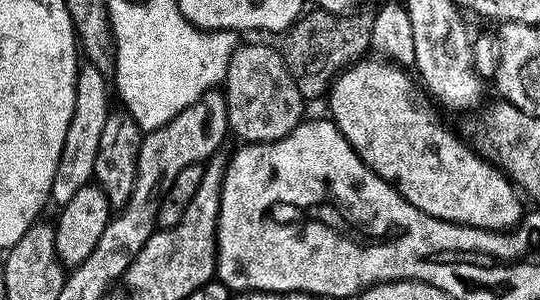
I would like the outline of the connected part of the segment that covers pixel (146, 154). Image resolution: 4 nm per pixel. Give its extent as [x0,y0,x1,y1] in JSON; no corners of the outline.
[117,89,229,237]

